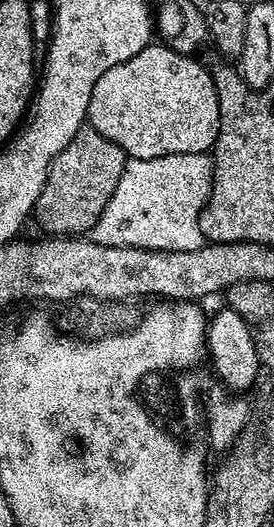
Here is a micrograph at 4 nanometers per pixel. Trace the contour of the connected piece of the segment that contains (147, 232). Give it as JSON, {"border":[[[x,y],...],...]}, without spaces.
{"border":[[[209,153],[169,154],[152,160],[127,158],[120,184],[108,200],[108,208],[100,212],[100,220],[88,231],[89,237],[105,246],[131,246],[141,250],[197,250],[204,239],[198,220],[200,212],[210,198],[210,185],[214,182],[214,160]]]}

